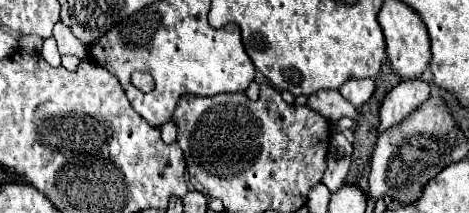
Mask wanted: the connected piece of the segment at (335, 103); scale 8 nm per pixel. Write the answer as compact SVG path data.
M319 91L307 99L307 107L329 121L355 115L355 107L349 101L345 101L339 91Z

